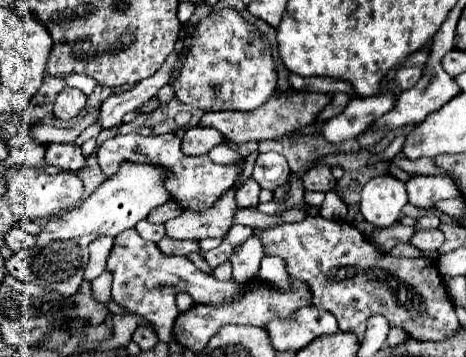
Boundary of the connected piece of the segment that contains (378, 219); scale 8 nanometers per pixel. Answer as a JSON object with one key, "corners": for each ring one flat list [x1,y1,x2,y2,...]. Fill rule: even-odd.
{"corners":[[393,175,373,177,361,191,361,213,375,227,391,227,405,205,405,183]]}

